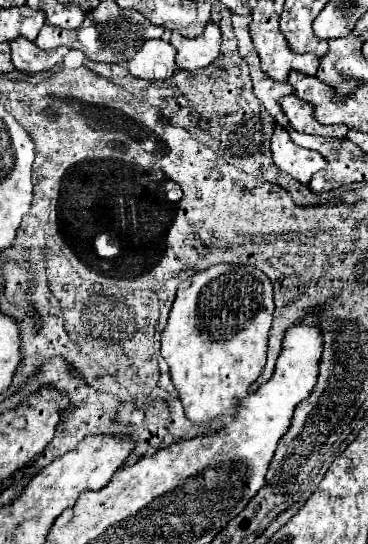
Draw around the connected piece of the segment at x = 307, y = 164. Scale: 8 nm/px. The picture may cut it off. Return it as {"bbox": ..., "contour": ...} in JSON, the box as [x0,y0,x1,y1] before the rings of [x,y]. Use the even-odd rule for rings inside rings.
{"bbox":[272,128,326,184],"contour":[[[276,128],[272,134],[272,156],[274,164],[300,184],[308,184],[312,174],[326,168],[326,160],[318,152],[296,146],[284,128]]]}

